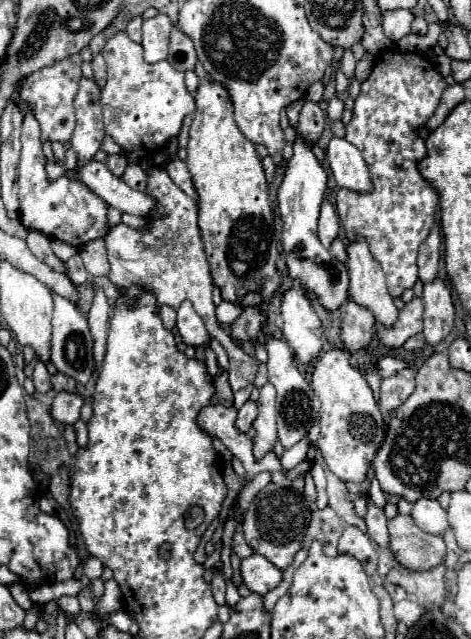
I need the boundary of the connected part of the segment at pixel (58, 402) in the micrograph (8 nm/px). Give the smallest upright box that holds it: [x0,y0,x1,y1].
[51,392,85,424]

